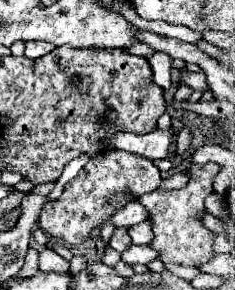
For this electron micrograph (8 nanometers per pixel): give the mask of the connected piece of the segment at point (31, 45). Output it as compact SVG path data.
M36 40L36 42L26 42L26 52L24 52L24 56L34 60L34 58L40 58L40 56L52 52L54 48L56 48L56 46L50 44L50 42L40 42L40 40Z

